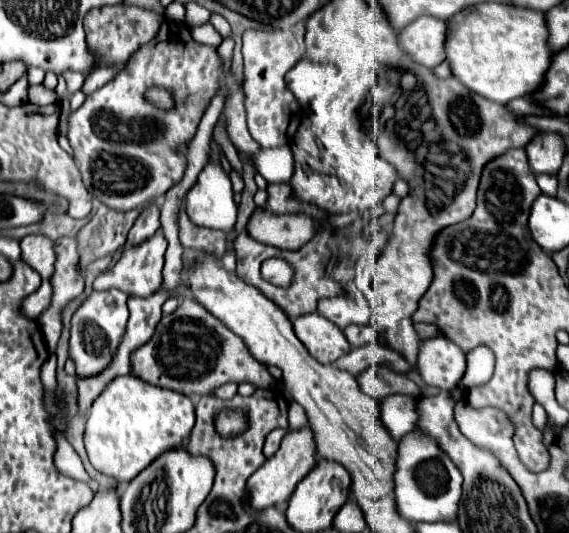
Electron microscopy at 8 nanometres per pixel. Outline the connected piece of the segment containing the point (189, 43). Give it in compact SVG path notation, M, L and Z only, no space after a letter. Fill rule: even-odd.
M165 18L157 36L151 38L147 44L143 44L139 50L135 50L127 66L111 82L107 82L91 96L87 96L87 100L77 112L71 112L67 138L73 148L73 158L77 162L77 168L81 172L83 184L89 190L89 194L99 202L103 202L107 208L123 210L123 212L149 204L159 196L165 196L167 190L171 190L177 182L181 182L187 168L187 156L185 156L187 144L193 140L205 110L209 108L211 100L217 96L221 88L225 90L225 106L223 106L225 132L231 144L237 148L237 152L245 154L253 162L261 146L251 138L247 130L243 78L237 78L233 74L231 64L229 66L223 64L223 58L215 46L203 46L195 42L187 24ZM149 88L169 90L173 94L173 108L163 110L157 108L155 104L149 104L149 100L145 98Z

